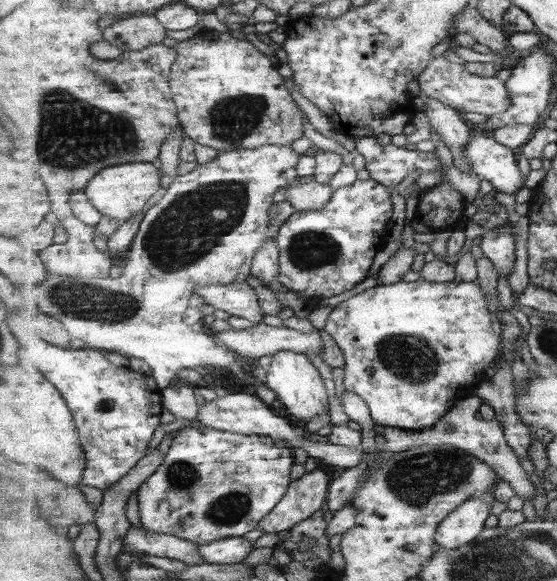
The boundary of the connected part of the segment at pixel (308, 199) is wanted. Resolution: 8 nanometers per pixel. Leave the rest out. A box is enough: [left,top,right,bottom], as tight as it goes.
[284,181,334,212]

